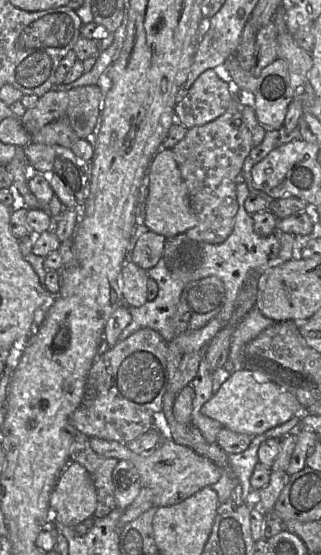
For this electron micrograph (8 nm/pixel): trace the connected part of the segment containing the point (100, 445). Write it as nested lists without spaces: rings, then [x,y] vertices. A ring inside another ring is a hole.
[[[89,438],[91,448],[100,456],[106,458],[116,458],[118,461],[126,460],[131,462],[137,469],[140,479],[141,488],[150,488],[153,492],[154,507],[166,507],[184,501],[204,487],[211,486],[221,477],[221,469],[207,457],[197,454],[193,449],[179,445],[172,439],[160,444],[155,450],[136,454],[132,452],[126,444],[117,441],[105,440],[100,438]]]

